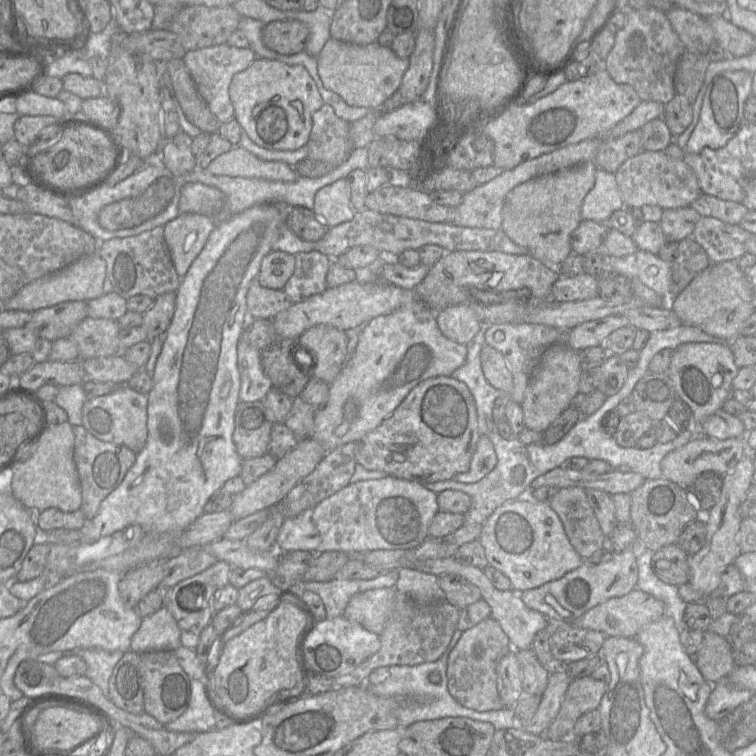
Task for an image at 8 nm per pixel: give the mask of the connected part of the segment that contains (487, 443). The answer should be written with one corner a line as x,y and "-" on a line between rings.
484,435
479,437
472,455
469,469
456,474
453,480
460,483
475,483
490,473
497,464
497,455
491,440

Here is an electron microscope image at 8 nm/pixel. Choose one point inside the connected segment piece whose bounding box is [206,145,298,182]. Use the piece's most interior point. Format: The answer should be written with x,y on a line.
238,162

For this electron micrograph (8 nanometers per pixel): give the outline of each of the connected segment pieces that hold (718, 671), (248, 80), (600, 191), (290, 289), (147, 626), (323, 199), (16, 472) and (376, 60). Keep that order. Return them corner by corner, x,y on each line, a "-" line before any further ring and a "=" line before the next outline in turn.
705,631
695,664
707,682
726,680
736,667
728,637
=
260,57
234,75
229,86
229,96
234,106
234,118
244,132
255,144
270,150
296,150
307,145
312,116
324,104
314,80
304,66
=
597,168
594,187
585,196
582,207
582,220
605,223
617,210
624,208
615,174
=
317,251
295,254
295,269
283,291
293,303
324,292
331,258
=
162,606
158,611
142,618
139,629
130,642
130,650
137,653
149,651
175,651
181,646
181,631
170,611
=
339,179
318,190
312,211
328,227
352,220
355,210
351,205
350,187
346,179
=
68,421
47,426
33,451
2,476
2,482
17,500
34,513
49,507
56,507
64,513
79,509
82,494
74,462
74,442
73,426
=
330,38
316,57
319,77
327,90
340,96
348,105
380,108
385,100
398,91
403,75
409,66
408,59
398,57
390,47
382,47
376,42
357,45

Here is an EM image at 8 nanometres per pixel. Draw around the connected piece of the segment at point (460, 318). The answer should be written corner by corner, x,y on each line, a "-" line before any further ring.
458,304
436,312
436,322
441,333
451,341
469,344
482,334
483,322
472,304

